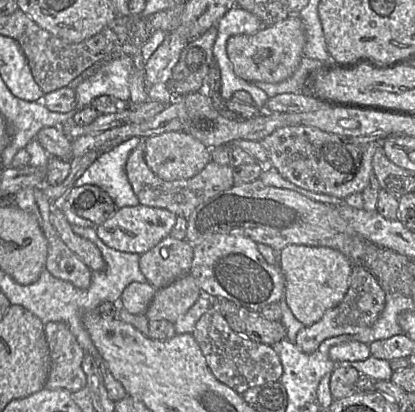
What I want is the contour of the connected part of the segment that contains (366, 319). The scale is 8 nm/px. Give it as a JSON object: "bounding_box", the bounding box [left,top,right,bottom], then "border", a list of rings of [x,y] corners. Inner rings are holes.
{"bounding_box":[295,265,386,354],"border":[[[353,265],[349,288],[343,300],[334,308],[326,311],[318,322],[302,328],[296,335],[295,344],[302,352],[312,354],[328,338],[359,334],[376,322],[385,307],[385,302],[386,293],[375,276],[364,267]]]}

